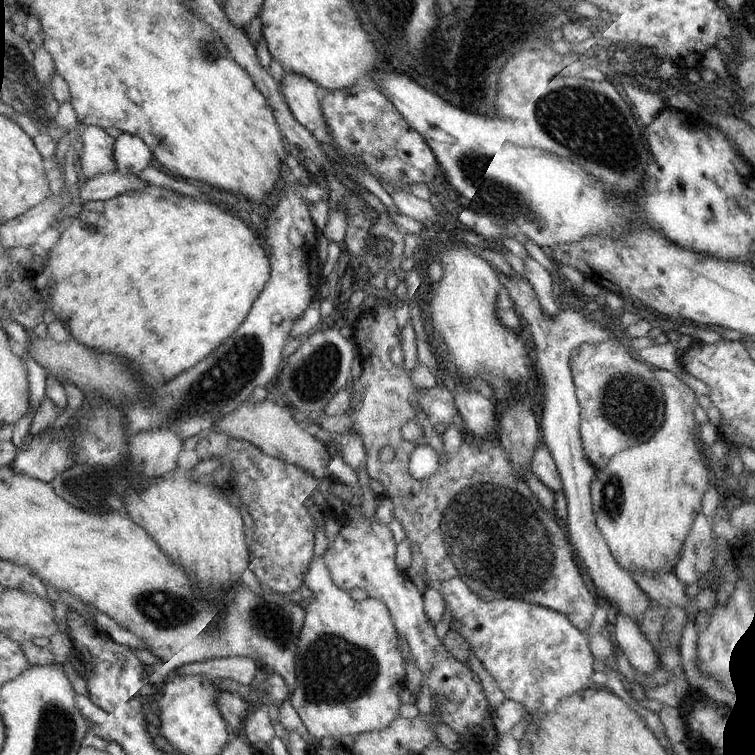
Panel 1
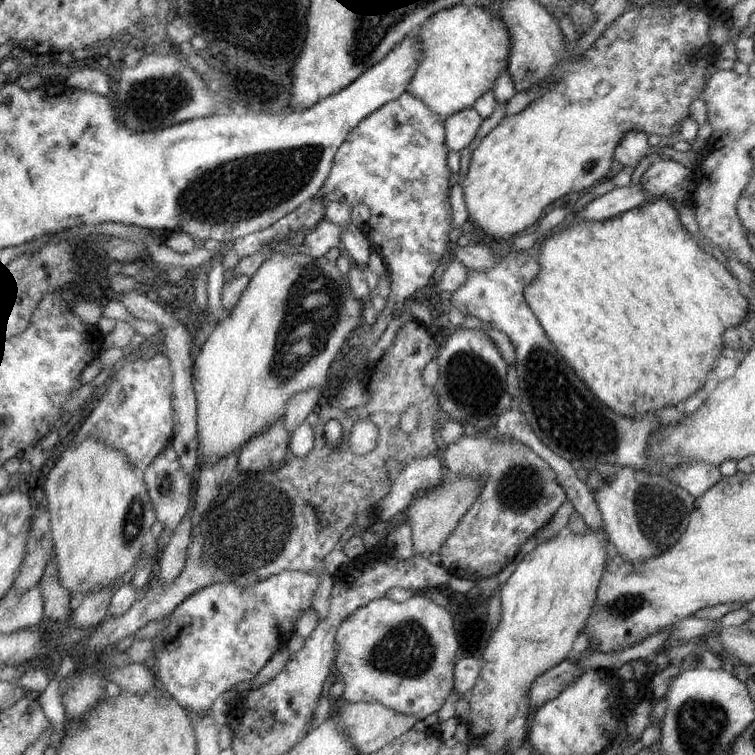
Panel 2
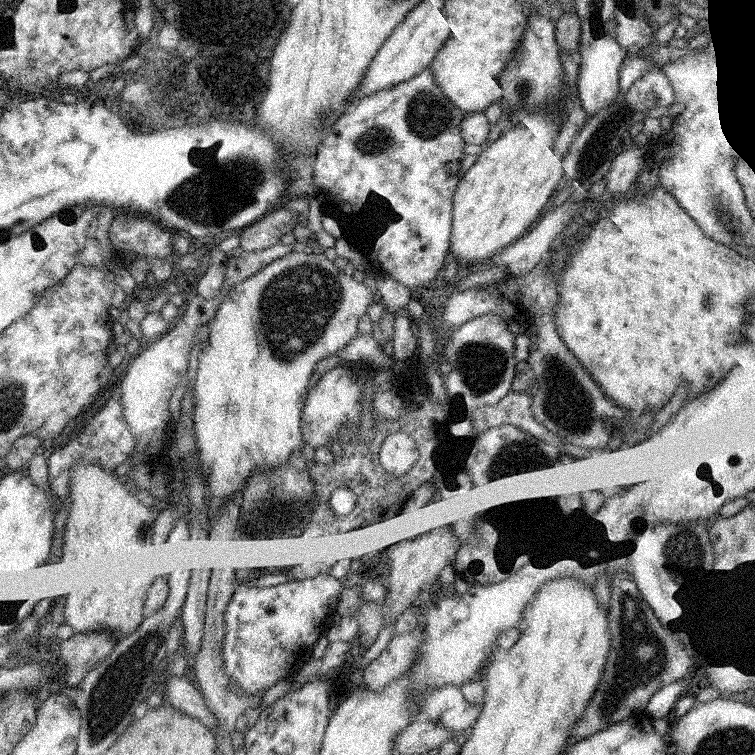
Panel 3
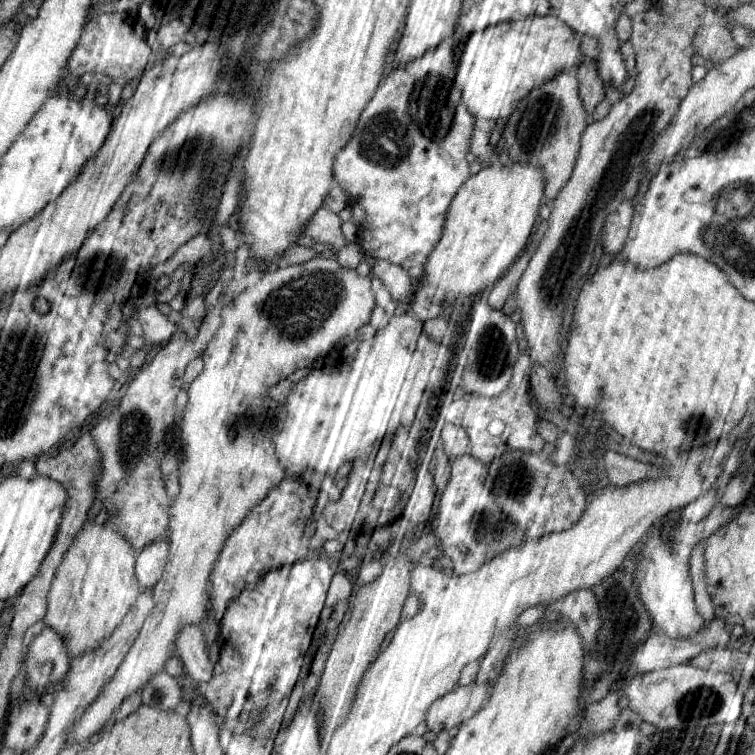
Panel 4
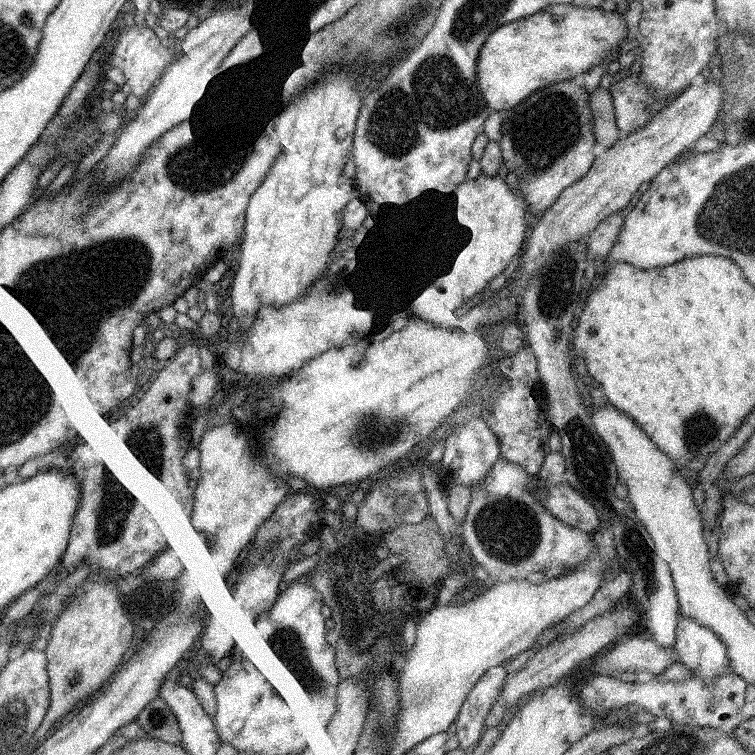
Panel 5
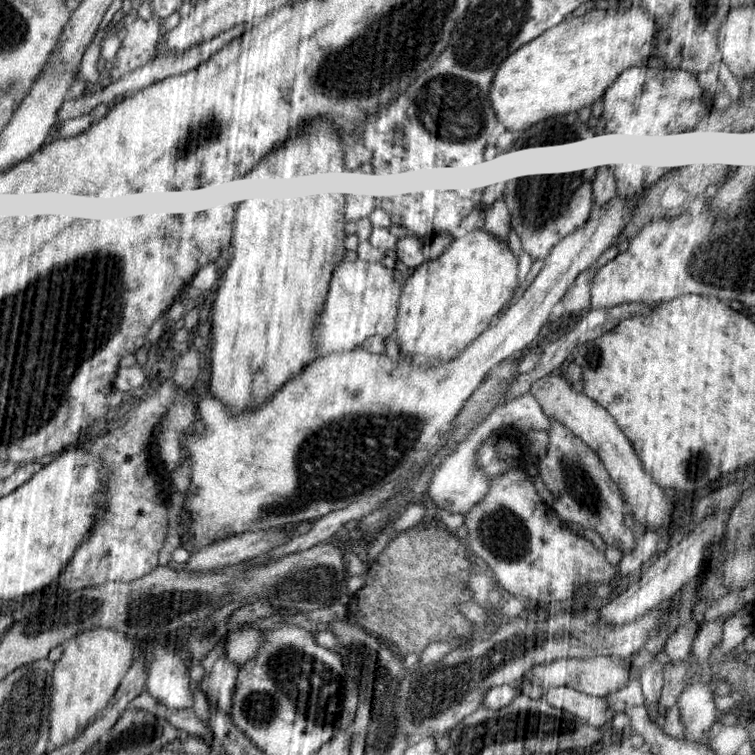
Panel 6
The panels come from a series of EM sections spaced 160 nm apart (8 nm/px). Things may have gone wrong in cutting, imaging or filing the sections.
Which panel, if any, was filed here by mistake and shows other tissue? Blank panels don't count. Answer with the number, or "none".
none

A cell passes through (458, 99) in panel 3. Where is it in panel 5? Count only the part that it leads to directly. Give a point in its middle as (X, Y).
(563, 42)

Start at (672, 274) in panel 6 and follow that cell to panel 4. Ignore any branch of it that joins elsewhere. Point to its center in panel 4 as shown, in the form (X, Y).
(715, 203)

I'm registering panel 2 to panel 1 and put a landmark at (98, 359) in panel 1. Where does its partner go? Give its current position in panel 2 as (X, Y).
(660, 374)

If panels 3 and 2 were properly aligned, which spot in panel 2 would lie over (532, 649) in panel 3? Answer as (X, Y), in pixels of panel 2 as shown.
(522, 621)

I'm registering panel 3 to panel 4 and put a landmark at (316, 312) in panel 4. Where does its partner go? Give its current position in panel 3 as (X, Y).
(314, 305)

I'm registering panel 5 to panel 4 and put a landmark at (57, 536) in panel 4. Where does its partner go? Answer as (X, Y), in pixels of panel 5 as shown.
(52, 551)

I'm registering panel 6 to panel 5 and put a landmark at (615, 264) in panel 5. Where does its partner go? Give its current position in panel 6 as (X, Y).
(608, 297)

